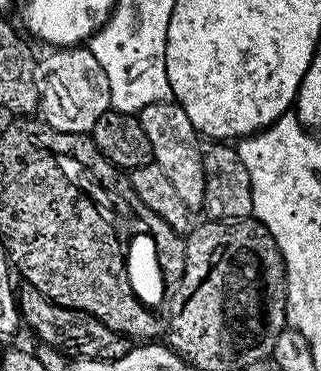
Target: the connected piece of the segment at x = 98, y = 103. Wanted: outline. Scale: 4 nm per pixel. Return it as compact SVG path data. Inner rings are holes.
M77 45L49 50L44 60L35 64L35 78L38 97L40 98L38 115L49 127L58 129L62 133L90 133L94 129L94 121L102 117L102 113L110 110L110 81L106 81L106 72L102 65L98 65L98 57L94 57L91 46Z

